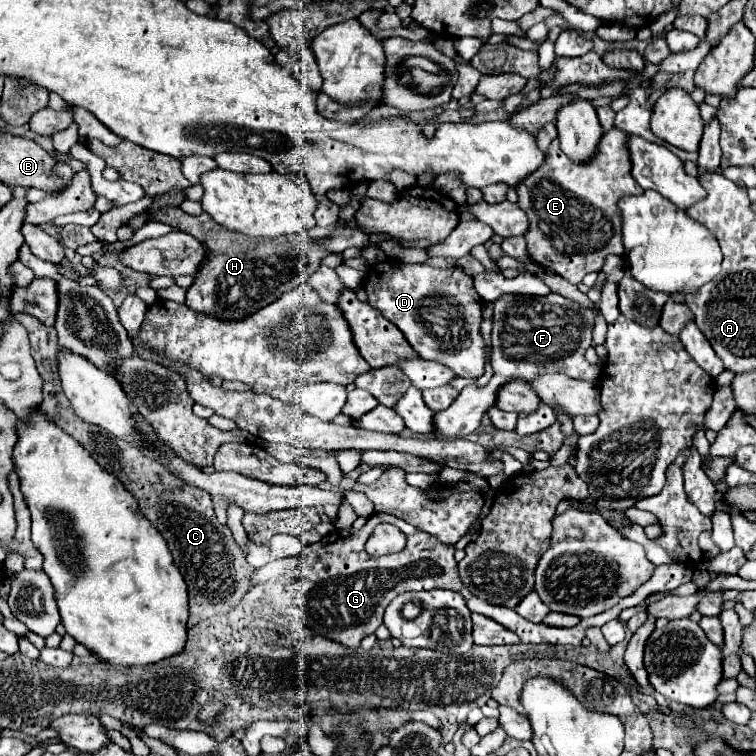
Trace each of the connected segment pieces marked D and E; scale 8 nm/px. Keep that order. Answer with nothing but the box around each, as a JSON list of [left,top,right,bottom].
[[364,263,488,377],[518,129,644,285]]

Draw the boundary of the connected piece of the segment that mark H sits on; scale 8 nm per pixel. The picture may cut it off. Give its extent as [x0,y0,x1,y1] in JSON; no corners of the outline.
[144,207,330,319]

